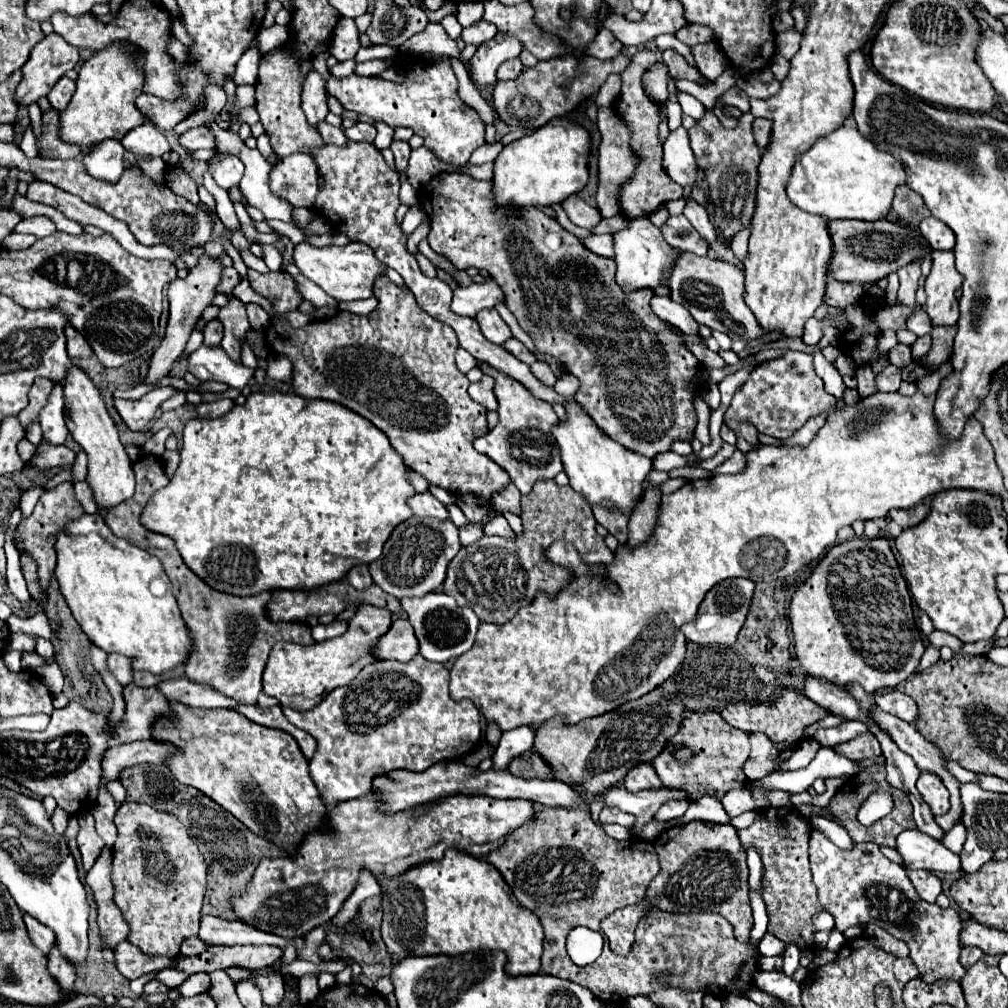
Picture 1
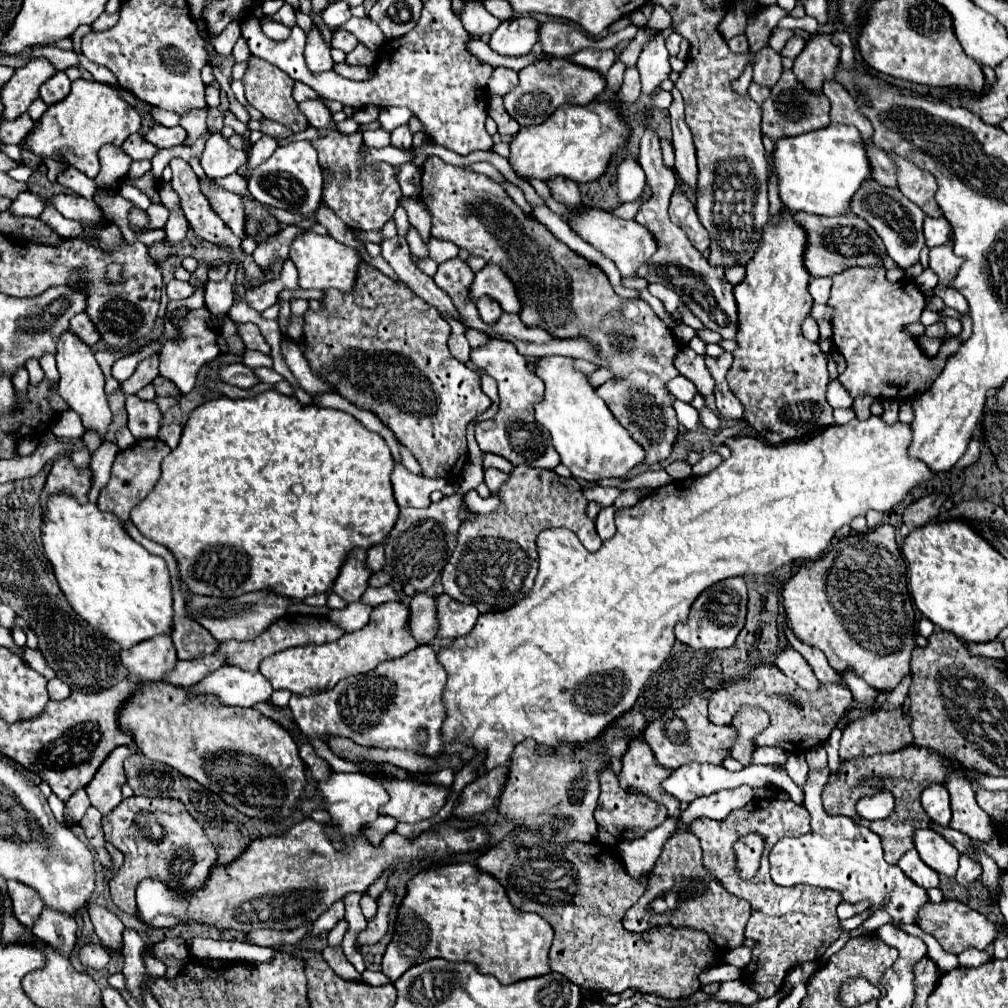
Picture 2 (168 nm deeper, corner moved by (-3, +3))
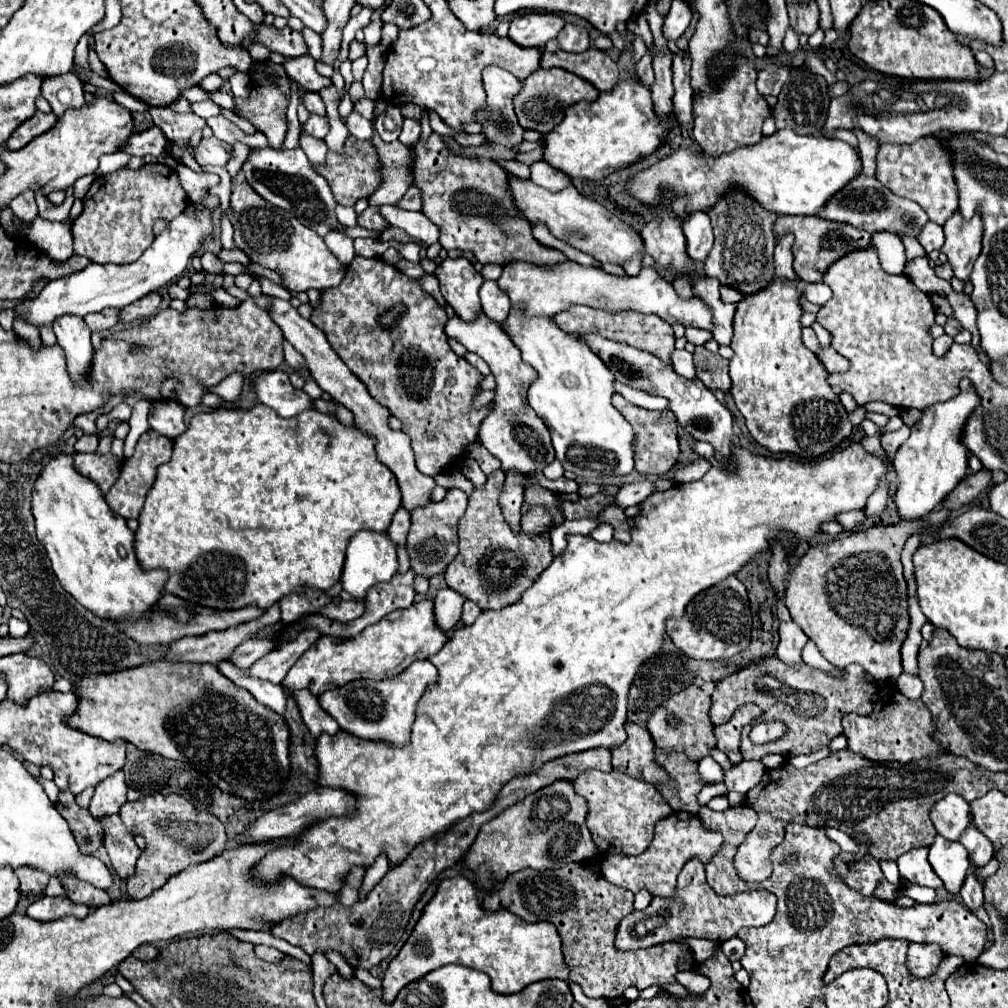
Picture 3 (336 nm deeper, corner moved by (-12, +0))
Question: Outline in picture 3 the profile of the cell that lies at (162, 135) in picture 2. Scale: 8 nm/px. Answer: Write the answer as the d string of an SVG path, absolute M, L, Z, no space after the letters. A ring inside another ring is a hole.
M151 127L143 133L131 135L131 143L127 143L123 151L127 151L129 155L137 155L137 157L145 157L145 155L161 157L161 153L167 151L167 145L169 145L169 139L165 137L165 133L159 127Z

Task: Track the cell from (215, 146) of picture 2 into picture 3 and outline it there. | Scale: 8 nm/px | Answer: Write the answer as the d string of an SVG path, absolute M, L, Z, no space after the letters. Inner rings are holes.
M209 137L209 139L201 139L201 143L193 151L193 155L199 165L225 167L229 163L229 159L233 157L233 147L217 137Z

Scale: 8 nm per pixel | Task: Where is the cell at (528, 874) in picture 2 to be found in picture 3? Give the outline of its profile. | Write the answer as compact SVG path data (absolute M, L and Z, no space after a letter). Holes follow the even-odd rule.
M567 863L561 869L551 869L551 871L535 871L535 869L523 869L519 873L509 875L501 883L493 883L493 889L485 893L483 897L483 907L487 911L495 909L507 909L521 919L529 923L537 921L551 921L563 943L563 957L569 967L569 979L577 983L587 997L603 997L603 999L619 999L623 997L623 991L627 987L637 987L645 989L651 985L665 985L665 983L677 983L675 975L679 973L679 959L691 955L691 947L687 943L661 943L649 949L639 949L639 951L621 951L615 947L615 931L617 925L621 923L623 917L629 915L629 909L633 909L633 893L619 889L617 885L609 883L601 871L595 871L591 863Z

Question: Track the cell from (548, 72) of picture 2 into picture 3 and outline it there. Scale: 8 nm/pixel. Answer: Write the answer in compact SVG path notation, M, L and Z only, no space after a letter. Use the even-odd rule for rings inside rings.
M541 69L531 73L525 81L523 81L523 89L521 93L513 99L515 105L515 113L519 119L519 125L525 129L535 129L539 133L549 133L557 123L561 123L563 115L565 115L565 107L577 103L577 101L595 101L599 97L599 91L587 83L585 79L577 77L575 73L569 71L561 71L561 69Z

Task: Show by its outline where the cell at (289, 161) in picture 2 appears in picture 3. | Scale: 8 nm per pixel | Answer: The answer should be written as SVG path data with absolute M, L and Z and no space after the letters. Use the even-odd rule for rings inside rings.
M253 149L243 165L249 185L269 203L279 209L289 211L295 215L305 227L317 231L321 237L327 235L331 229L341 229L335 217L335 199L331 193L329 183L321 177L307 155L301 149Z

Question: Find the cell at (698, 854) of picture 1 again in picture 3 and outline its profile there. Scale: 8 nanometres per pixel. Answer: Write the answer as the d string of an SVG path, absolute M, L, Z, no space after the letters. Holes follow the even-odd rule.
M691 859L679 873L673 897L653 897L645 911L629 913L617 929L619 949L645 949L665 941L675 941L679 937L703 937L713 941L727 941L737 937L743 927L759 927L773 919L777 899L773 893L755 889L735 897L717 895L705 881L705 865L699 859Z

